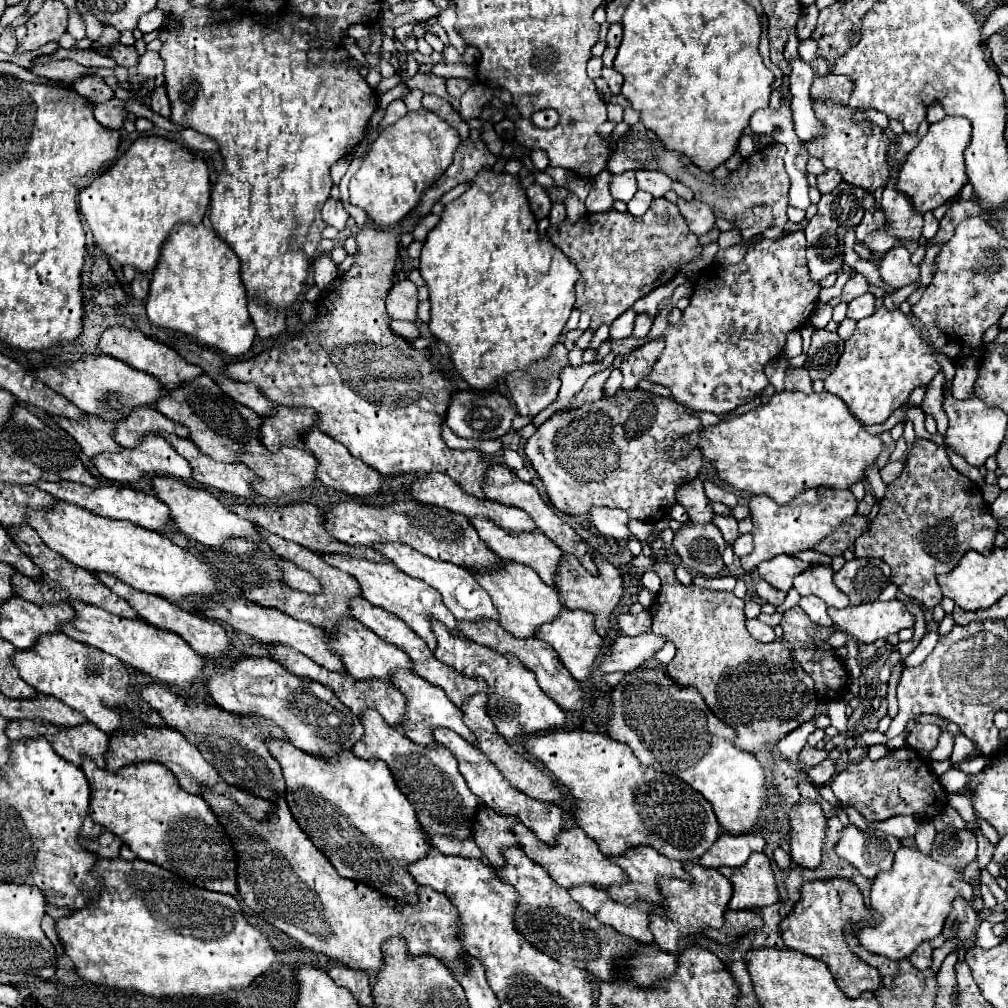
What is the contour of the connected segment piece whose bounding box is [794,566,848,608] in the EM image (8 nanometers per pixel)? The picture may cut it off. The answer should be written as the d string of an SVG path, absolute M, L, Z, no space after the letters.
M812 566L808 568L808 572L802 572L800 576L794 578L794 588L798 592L804 592L800 596L818 596L822 598L828 606L834 608L844 608L844 604L848 604L848 596L844 596L844 592L840 592L840 588L836 588L836 584L832 582L834 570L830 566Z

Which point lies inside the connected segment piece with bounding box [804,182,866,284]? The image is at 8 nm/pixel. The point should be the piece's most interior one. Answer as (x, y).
(842, 211)

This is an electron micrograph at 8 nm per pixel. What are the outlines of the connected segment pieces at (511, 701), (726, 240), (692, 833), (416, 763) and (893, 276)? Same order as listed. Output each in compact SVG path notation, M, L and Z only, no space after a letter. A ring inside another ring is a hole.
M436 620L432 624L432 630L438 638L434 656L442 664L456 668L456 672L468 678L484 678L484 682L488 684L488 714L506 740L510 741L519 734L538 734L544 730L562 728L566 724L566 712L538 686L534 674L528 672L518 660L514 660L512 656L490 652L490 648L460 640Z
M738 230L722 232L722 234L720 234L720 238L718 238L718 246L720 246L720 248L728 248L728 246L734 246L734 244L738 244L738 242L742 242L742 238L740 238L740 232L738 232Z
M550 732L550 734L540 734L540 736L530 736L524 740L524 746L530 754L534 754L554 776L556 780L568 790L568 794L572 794L572 800L574 800L574 806L578 808L576 810L576 822L580 828L584 828L584 832L588 836L592 836L598 844L600 844L600 850L606 854L606 856L622 856L626 854L630 848L636 848L636 846L642 846L642 844L648 844L652 848L656 848L660 854L668 856L670 860L680 860L680 862L690 862L690 860L698 860L700 856L704 856L704 852L718 840L720 836L720 824L718 824L718 818L710 806L710 802L698 792L694 790L692 786L688 786L684 780L680 780L678 776L670 776L670 774L662 774L662 772L656 772L644 764L640 764L640 760L630 752L630 748L622 742L616 742L604 734L596 734L596 732Z
M364 712L360 722L364 724L364 736L354 744L352 752L358 758L384 760L388 764L396 784L414 806L416 816L428 834L442 834L460 842L468 840L474 830L476 814L484 804L466 786L458 770L456 756L444 746L424 748L414 744L400 730L388 726L378 712Z
M904 246L888 250L878 268L880 268L880 278L892 288L902 288L918 280L918 266L912 264L910 252Z

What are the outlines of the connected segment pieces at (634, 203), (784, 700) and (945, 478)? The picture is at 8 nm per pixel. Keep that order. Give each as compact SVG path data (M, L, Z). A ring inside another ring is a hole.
M638 190L638 192L634 194L634 198L628 202L628 212L630 212L632 216L642 216L642 214L648 210L650 202L652 202L652 196L646 194L646 192L642 192L642 190Z
M656 560L654 572L660 576L662 588L656 594L650 610L652 632L664 634L676 646L676 656L666 666L666 672L674 680L674 684L694 686L708 704L708 708L714 712L714 716L736 730L736 748L752 754L756 754L758 750L772 750L786 734L790 734L794 728L814 716L818 692L812 678L794 660L792 650L784 640L762 644L748 634L744 600L736 598L732 592L708 590L700 586L682 586L674 576L672 564L666 560Z
M916 438L904 470L888 486L868 534L856 540L854 554L858 558L880 558L890 564L890 580L924 608L934 608L942 602L936 576L950 572L968 550L988 556L994 550L996 532L998 520L990 514L980 486L952 468L944 446Z

